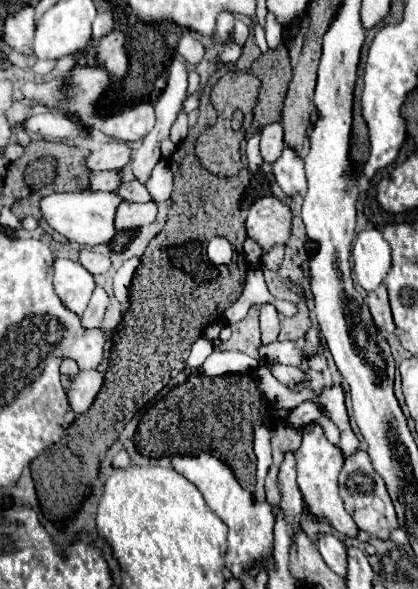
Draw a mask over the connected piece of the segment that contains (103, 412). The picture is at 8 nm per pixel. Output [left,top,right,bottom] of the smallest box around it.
[31,46,291,520]

